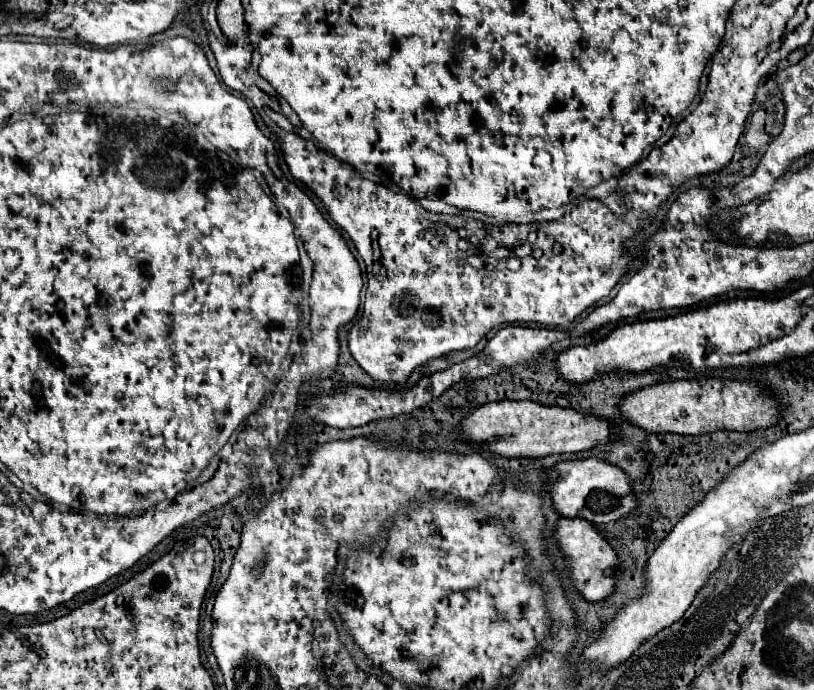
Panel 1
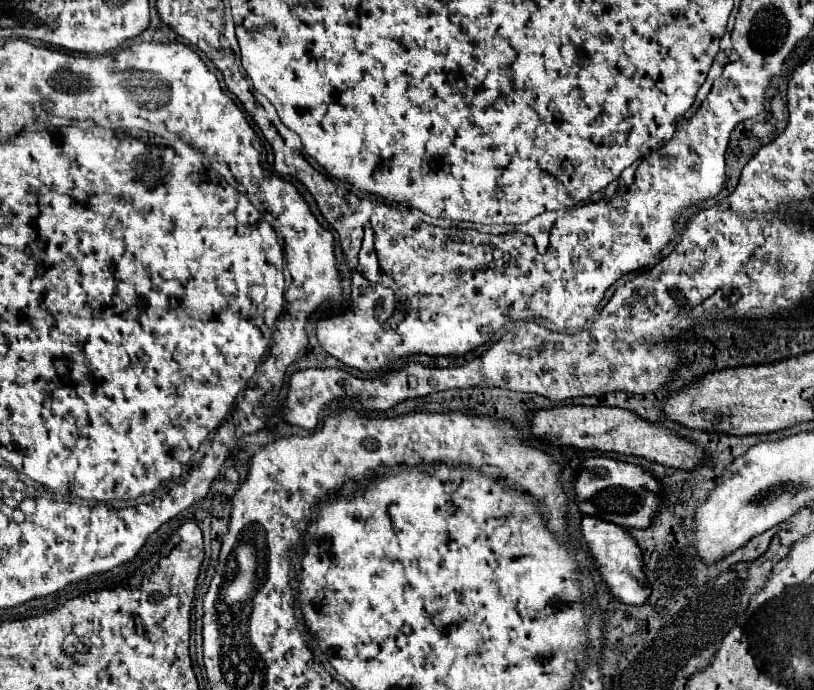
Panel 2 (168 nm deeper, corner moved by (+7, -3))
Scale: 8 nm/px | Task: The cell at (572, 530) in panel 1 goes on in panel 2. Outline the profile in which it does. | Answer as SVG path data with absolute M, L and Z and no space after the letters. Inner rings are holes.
M583 517L581 519L581 535L587 539L589 551L595 559L595 565L599 569L599 575L603 583L607 585L611 597L615 597L621 603L631 603L631 605L641 605L647 601L651 589L647 587L645 575L643 575L643 561L641 561L641 551L635 543L635 539L621 529L619 525L605 523L597 517Z

